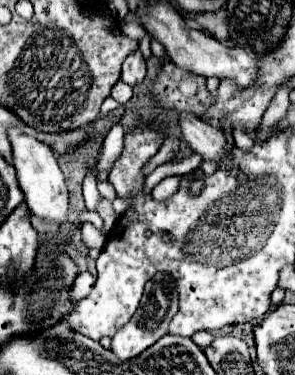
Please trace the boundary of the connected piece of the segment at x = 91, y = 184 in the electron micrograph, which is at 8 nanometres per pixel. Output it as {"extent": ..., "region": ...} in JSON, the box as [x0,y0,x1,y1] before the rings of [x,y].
{"extent":[83,171,101,211],"region":[[[89,171],[85,181],[83,181],[83,197],[85,197],[85,205],[87,205],[87,211],[95,211],[97,205],[101,203],[101,193],[97,189],[97,179],[95,175]]]}

